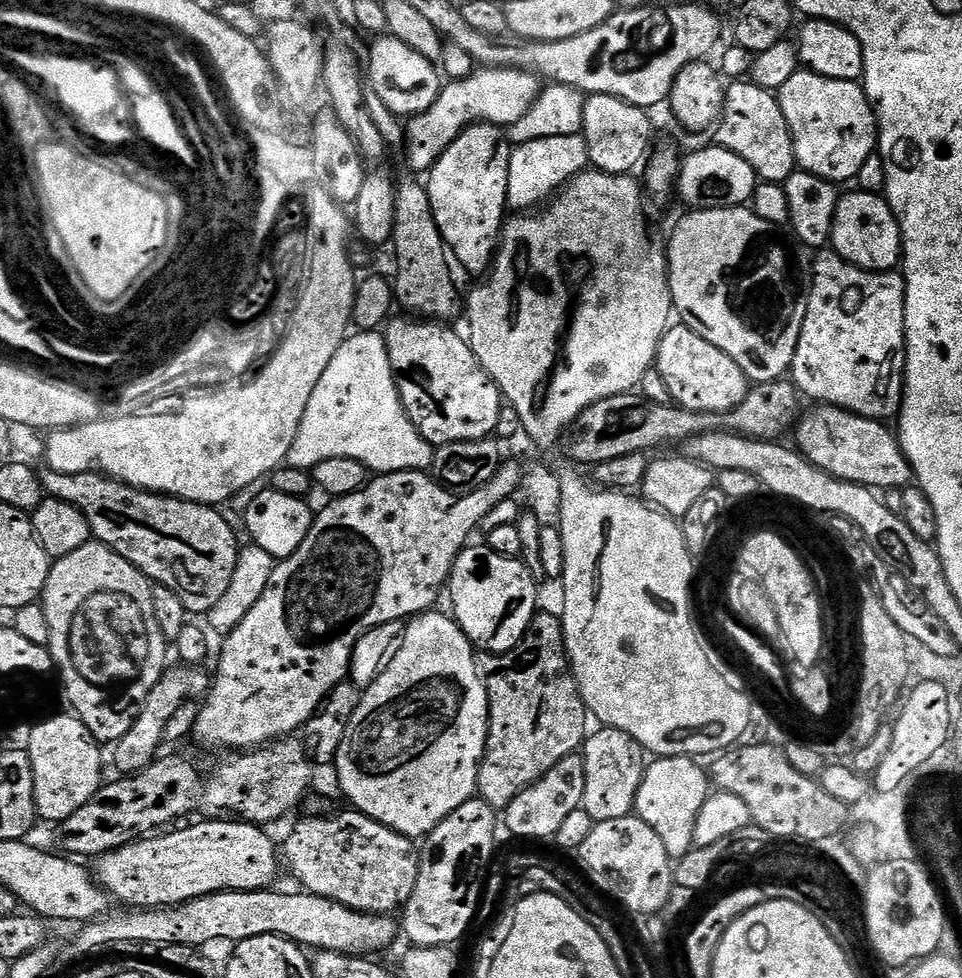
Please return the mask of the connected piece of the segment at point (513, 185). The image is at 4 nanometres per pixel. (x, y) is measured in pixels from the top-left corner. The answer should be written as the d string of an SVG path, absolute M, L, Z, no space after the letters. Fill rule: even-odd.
M583 135L538 138L534 142L515 145L511 149L509 158L507 207L512 210L532 210L543 205L549 197L559 192L568 181L573 180L575 176L585 171L589 164L588 147ZM535 204L540 205L535 206Z

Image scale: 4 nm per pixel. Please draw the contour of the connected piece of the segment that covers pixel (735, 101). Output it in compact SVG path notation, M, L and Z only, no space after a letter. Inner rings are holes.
M732 82L727 85L724 114L714 128L715 134L715 143L719 147L738 154L738 158L743 158L765 184L783 184L790 178L792 172L797 171L796 151L790 134L790 126L786 122L786 114L782 114L777 93L768 92L762 86L751 82Z

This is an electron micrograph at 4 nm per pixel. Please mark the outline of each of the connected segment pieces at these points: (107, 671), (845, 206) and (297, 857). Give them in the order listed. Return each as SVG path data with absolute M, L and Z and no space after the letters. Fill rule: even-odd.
M95 538L89 540L86 546L74 550L74 554L66 554L66 558L55 561L48 570L42 603L46 610L46 622L50 622L52 659L58 672L60 668L60 676L64 679L62 687L71 691L76 708L79 708L81 716L84 716L81 722L86 726L86 730L90 730L90 734L97 742L103 742L105 745L108 743L108 746L115 745L116 741L124 737L126 730L130 730L130 726L134 726L138 714L142 714L142 706L146 706L146 698L150 698L150 690L154 690L154 686L158 686L158 678L162 678L162 674L170 664L170 661L168 661L170 641L162 634L162 630L158 626L158 618L154 618L152 585L152 581L147 576L144 576L130 562L126 562L126 558L122 558L122 554L118 554L110 546L100 543Z
M844 192L836 203L831 247L843 260L868 272L890 272L901 263L900 223L887 199L875 192Z
M347 811L341 816L309 815L308 824L312 828L306 829L305 832L302 825L294 825L288 841L282 844L282 856L287 867L289 864L293 874L300 876L299 887L305 892L313 892L322 898L330 898L342 906L353 908L356 912L399 913L410 896L414 894L415 883L418 882L420 857L417 845L409 837L398 834L393 828L372 820L362 812ZM316 828L328 829L325 830L324 836L320 836Z

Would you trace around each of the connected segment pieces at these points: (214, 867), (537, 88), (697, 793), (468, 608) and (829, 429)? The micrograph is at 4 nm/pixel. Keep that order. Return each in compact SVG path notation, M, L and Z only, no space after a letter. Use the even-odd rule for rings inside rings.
M204 818L199 822L201 824L192 824L189 828L177 827L163 834L134 840L99 857L95 861L94 875L100 887L109 897L116 899L117 896L124 903L121 905L143 910L186 904L189 900L197 900L215 892L259 892L275 885L272 883L276 880L280 864L282 868L282 860L278 855L278 844L264 833L267 831L261 825L246 824L235 818Z
M477 67L469 77L445 83L430 110L411 117L406 124L408 164L416 172L427 173L436 160L466 128L474 124L496 124L507 129L509 124L526 118L542 91L541 77L521 68Z
M661 756L645 767L642 786L638 786L635 815L662 838L673 861L681 860L694 847L694 822L710 794L709 773L700 764L691 756Z
M486 546L472 547L465 547L448 577L446 592L452 595L451 615L481 653L509 652L518 647L537 614L537 577L530 574L523 559L494 554Z
M816 406L812 413L801 415L795 425L795 447L814 466L826 470L834 478L861 484L873 490L887 490L889 488L907 489L907 484L913 483L912 465L909 464L906 454L902 450L897 433L888 429L887 423L879 420L871 420L865 416L859 416L853 412L847 412L845 408L831 406Z

